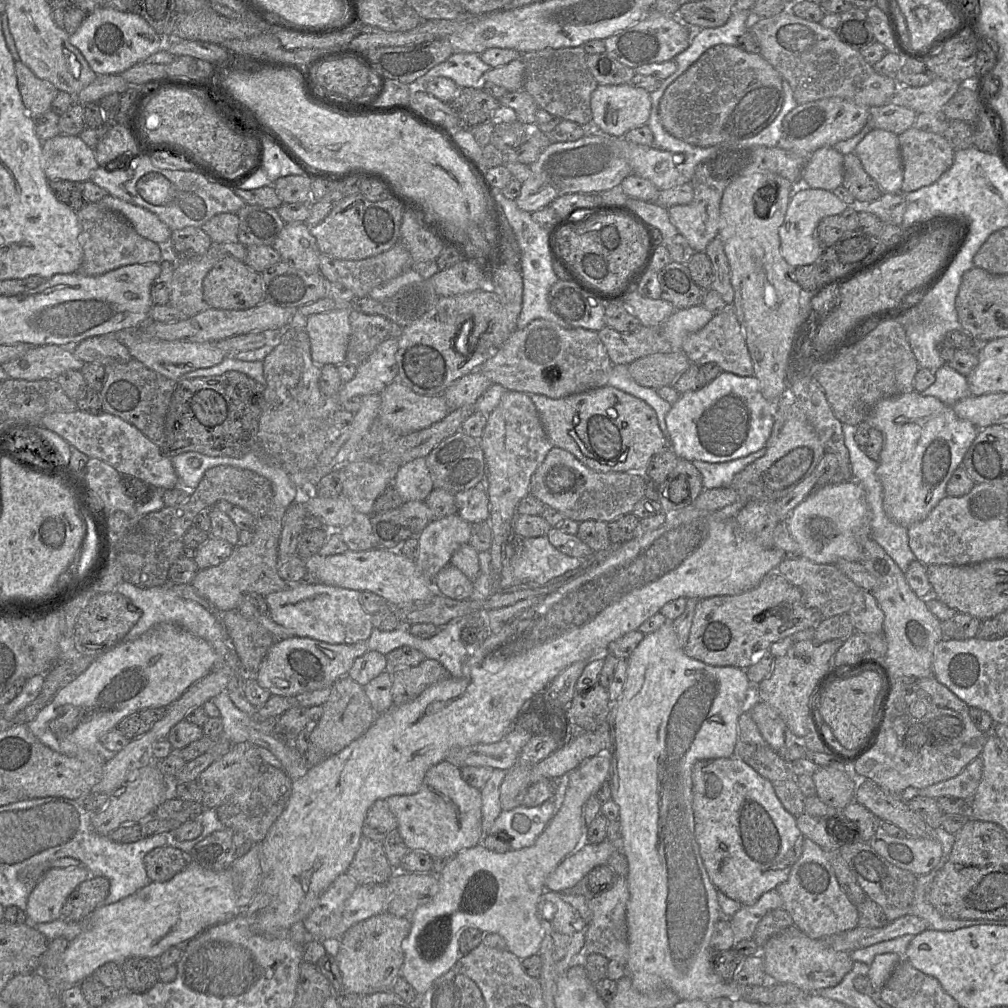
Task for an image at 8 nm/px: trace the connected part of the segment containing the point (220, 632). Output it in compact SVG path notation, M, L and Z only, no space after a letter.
M122 582L116 592L128 597L140 609L141 617L134 627L126 634L122 642L138 638L153 626L160 623L171 623L190 634L206 641L214 650L217 661L212 670L220 669L225 665L225 657L229 651L230 638L226 627L212 613L197 602L186 600L176 594L169 586L139 588L129 582Z

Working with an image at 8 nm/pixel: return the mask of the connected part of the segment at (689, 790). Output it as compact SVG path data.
M666 622L663 626L661 626L656 631L646 634L639 645L636 647L636 649L632 652L630 657L628 658L628 668L627 668L627 679L626 683L623 688L623 692L620 696L620 698L612 704L612 711L609 716L609 725L610 725L610 731L611 731L611 743L610 743L610 749L608 752L608 756L610 759L610 768L608 773L608 783L610 785L611 790L611 799L617 804L619 808L619 816L618 816L618 822L620 824L621 834L622 834L622 852L625 855L627 862L628 862L628 873L626 876L626 881L628 884L628 890L629 890L629 900L627 903L626 908L626 919L627 919L627 927L628 927L628 956L625 963L626 972L627 975L631 978L632 985L636 990L639 992L649 995L649 994L655 994L657 991L660 991L662 989L670 989L673 992L677 994L677 996L680 998L680 1000L713 1000L720 997L727 997L727 998L734 998L734 999L743 999L744 996L748 995L750 992L751 987L757 987L757 986L744 986L740 985L735 982L725 982L722 980L714 971L713 964L711 960L711 954L710 954L710 940L715 928L716 923L721 919L722 913L720 909L720 905L718 903L717 899L717 889L715 886L711 883L709 876L707 874L707 871L704 867L704 863L702 861L702 858L700 856L699 852L699 846L695 839L695 823L694 823L694 815L693 815L693 808L692 808L692 802L693 802L693 784L692 784L692 769L696 762L700 760L708 760L708 759L717 759L717 758L728 758L733 756L734 746L735 743L738 740L737 736L737 723L739 716L746 711L748 704L753 699L753 686L751 682L749 681L746 670L732 667L732 666L713 666L710 664L706 664L704 662L701 662L699 660L693 659L686 655L686 653L683 650L683 647L679 646L678 638L676 635L676 632L673 628L672 622Z

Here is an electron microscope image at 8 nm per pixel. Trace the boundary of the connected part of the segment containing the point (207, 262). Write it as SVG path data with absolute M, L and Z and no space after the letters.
M212 242L210 248L203 256L199 259L191 259L190 261L181 261L176 255L175 261L172 262L174 270L170 283L170 297L168 304L188 317L207 309L208 305L203 299L203 280L206 275L217 262L226 257L233 257L241 262L245 262L246 256L246 246L240 242Z

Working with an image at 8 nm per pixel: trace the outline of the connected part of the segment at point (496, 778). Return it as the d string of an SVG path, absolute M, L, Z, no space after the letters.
M494 769L485 786L481 791L481 829L483 831L483 837L487 834L487 831L491 828L494 821L501 813L500 804L500 787L505 778L507 771L500 769Z

